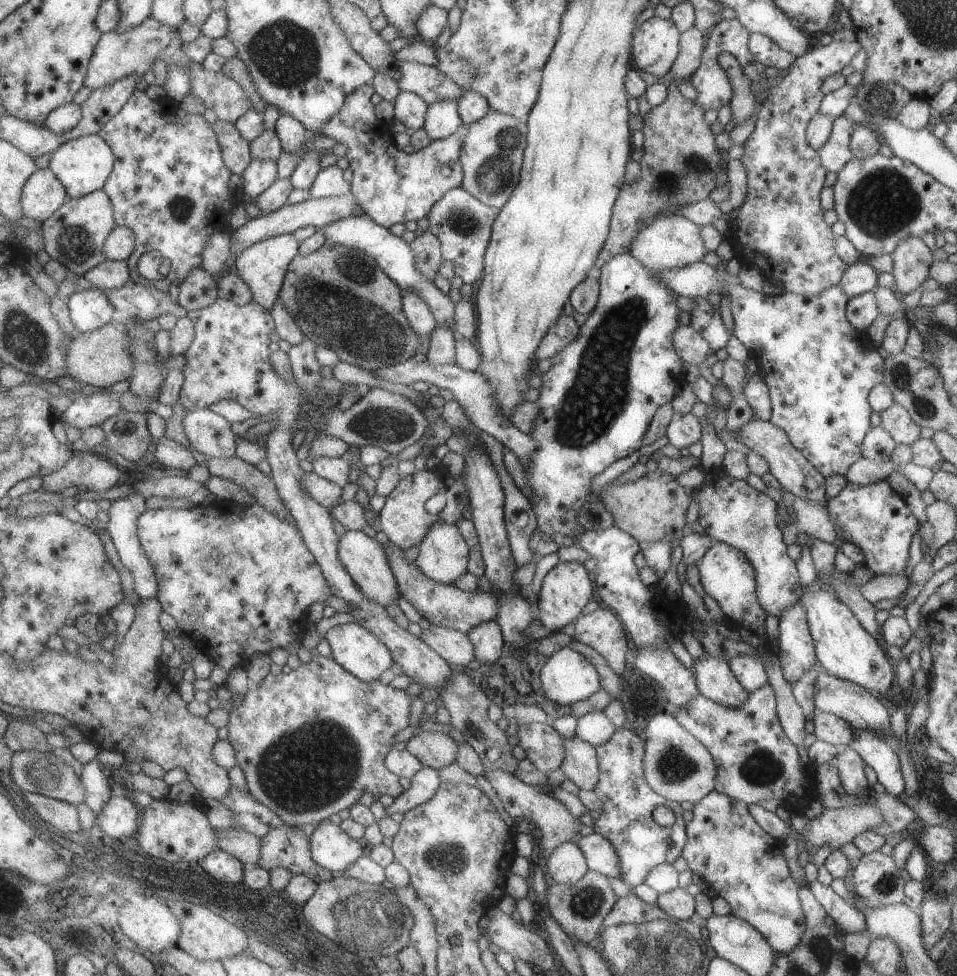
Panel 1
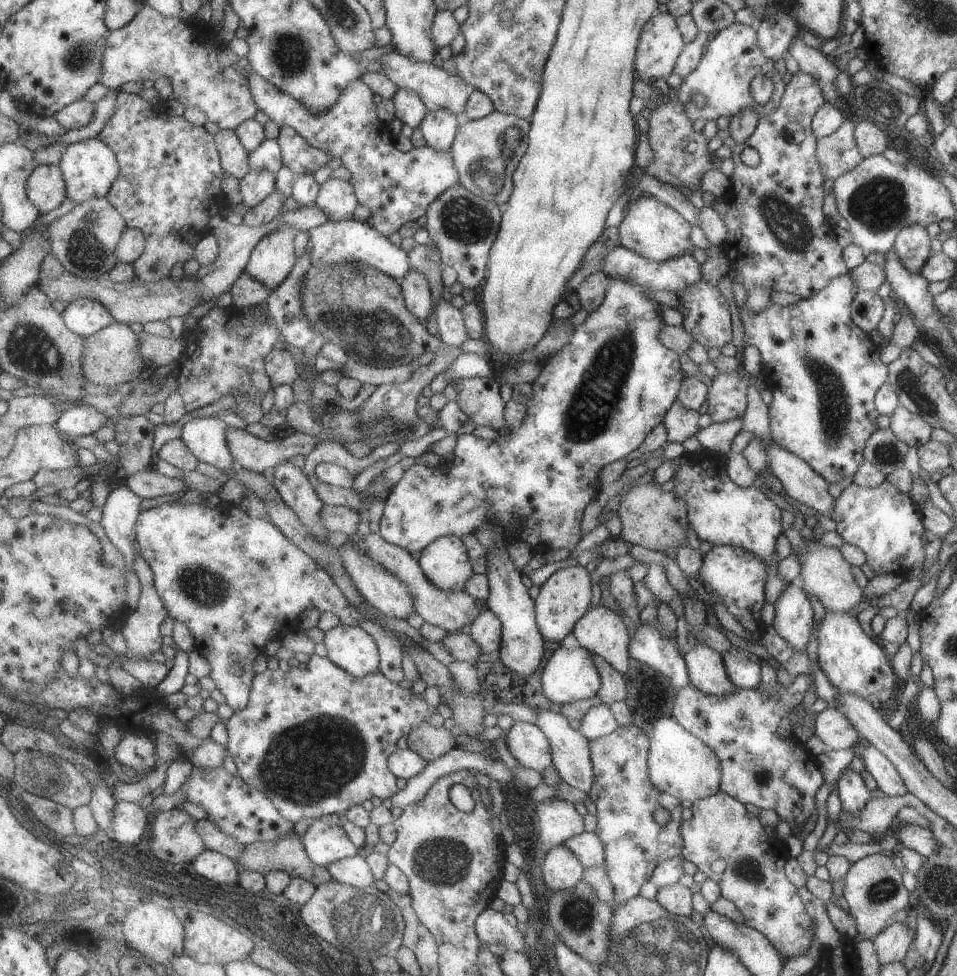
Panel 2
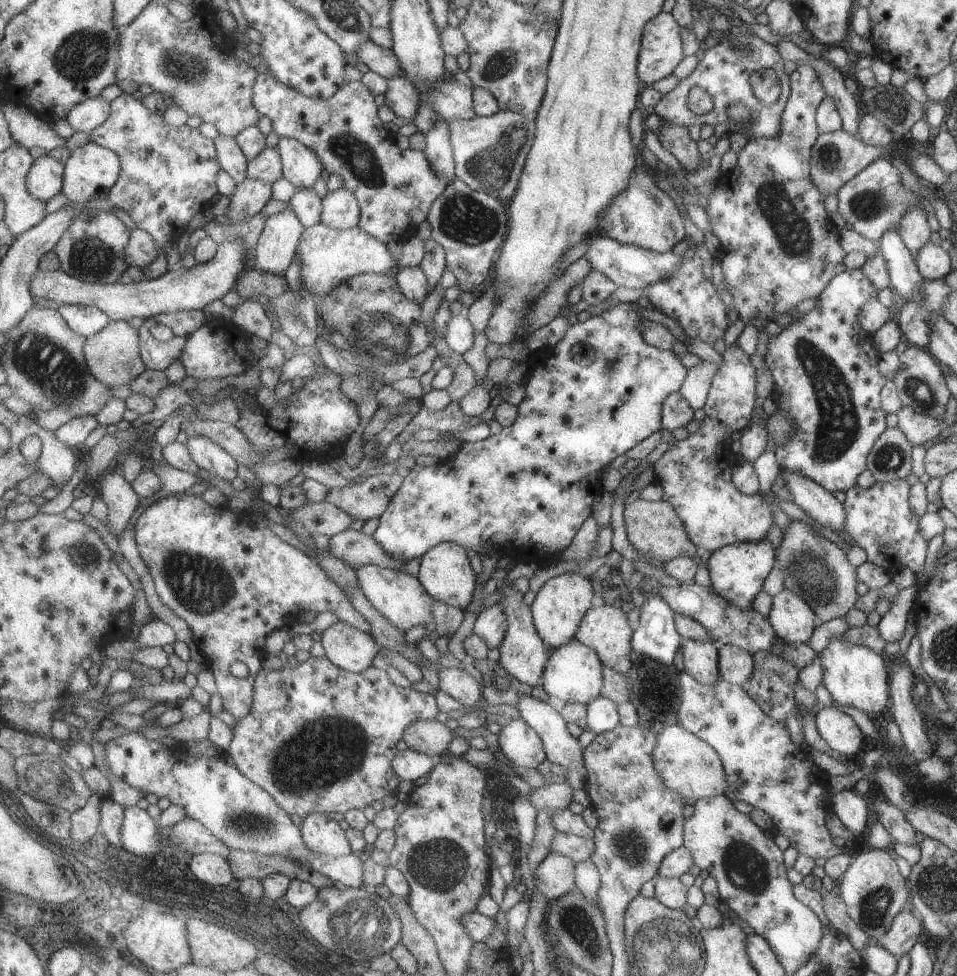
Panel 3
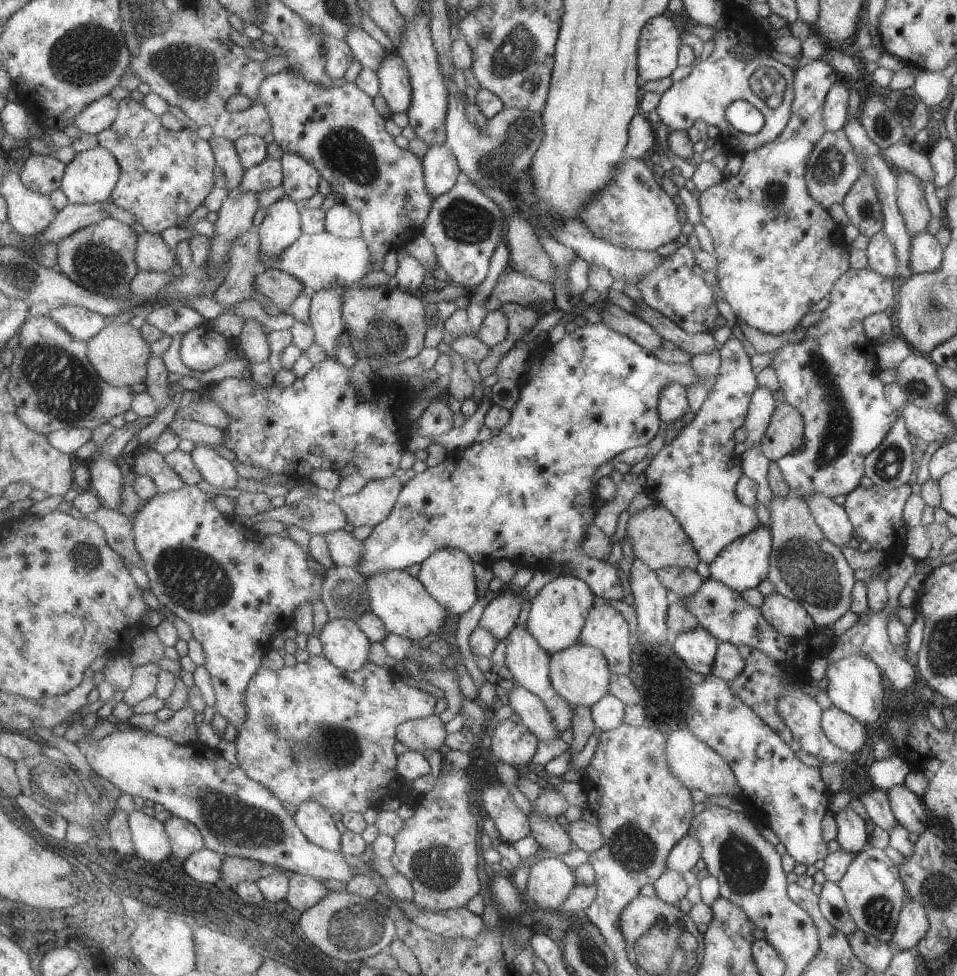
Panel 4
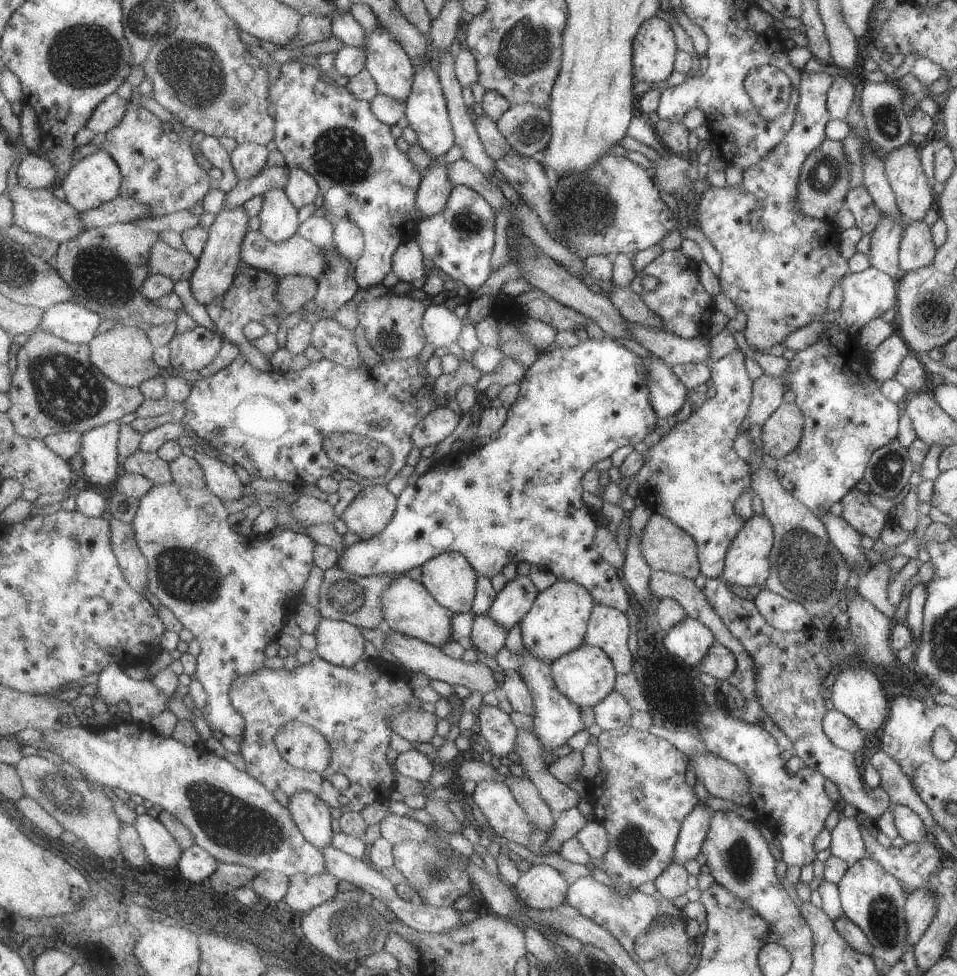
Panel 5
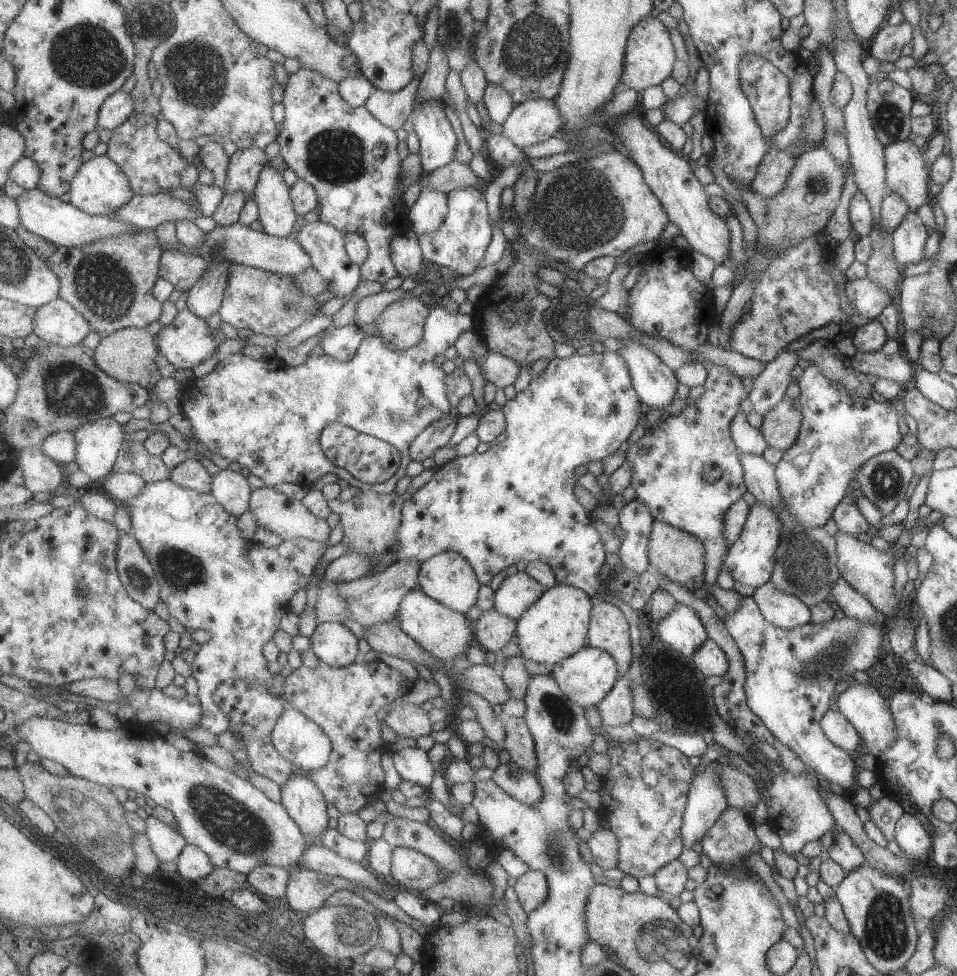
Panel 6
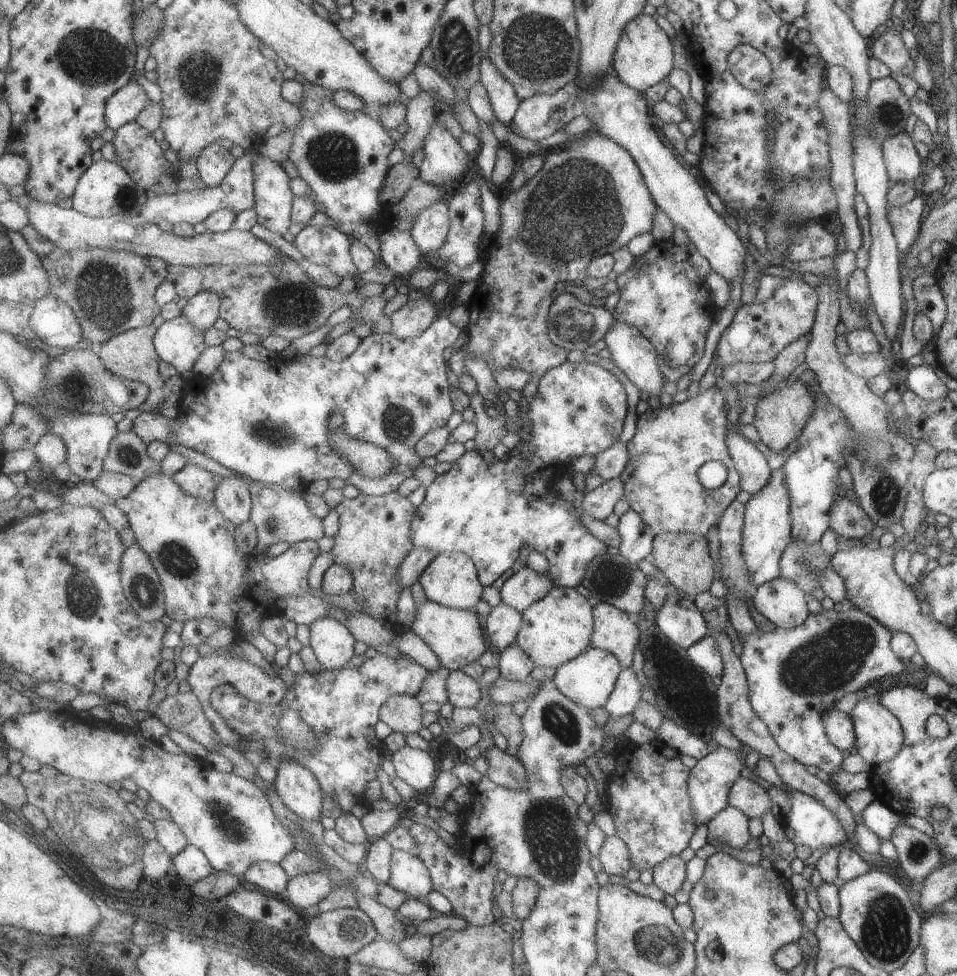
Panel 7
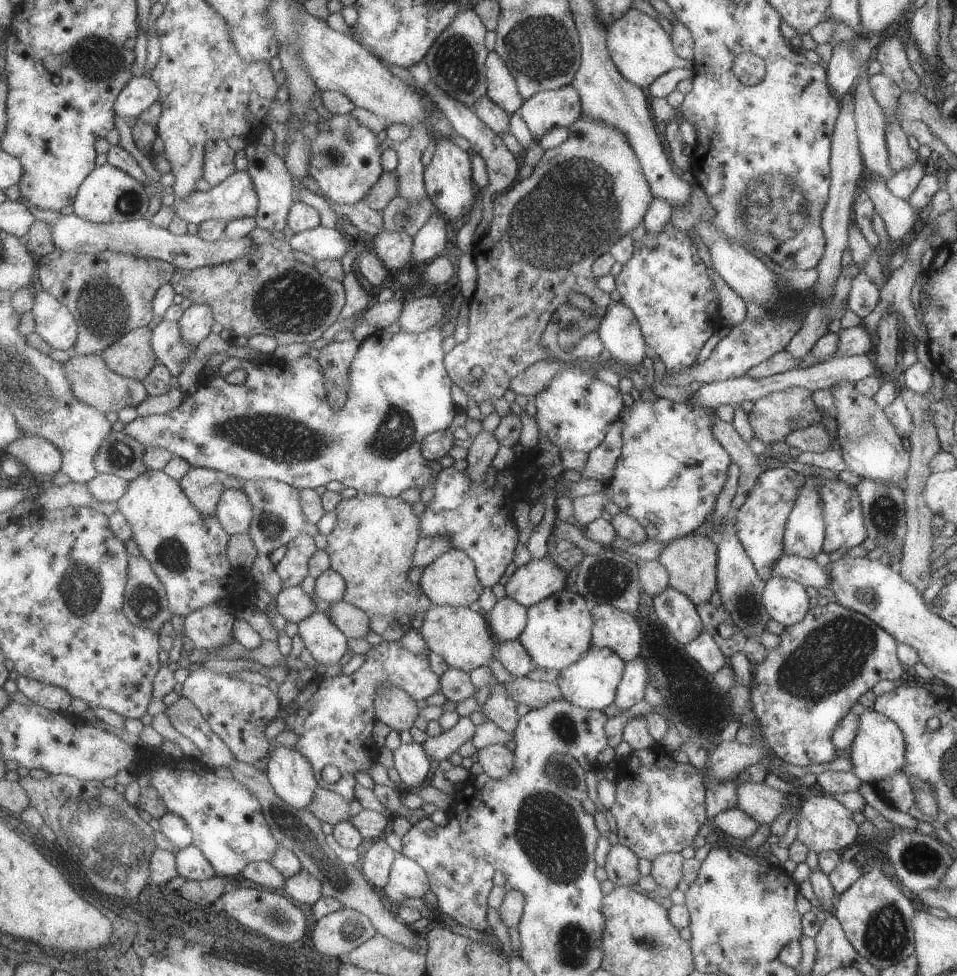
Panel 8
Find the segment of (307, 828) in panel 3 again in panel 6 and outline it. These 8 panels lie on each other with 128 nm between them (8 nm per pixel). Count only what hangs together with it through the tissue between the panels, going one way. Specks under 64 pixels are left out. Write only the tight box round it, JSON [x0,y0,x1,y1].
[283,774,330,843]

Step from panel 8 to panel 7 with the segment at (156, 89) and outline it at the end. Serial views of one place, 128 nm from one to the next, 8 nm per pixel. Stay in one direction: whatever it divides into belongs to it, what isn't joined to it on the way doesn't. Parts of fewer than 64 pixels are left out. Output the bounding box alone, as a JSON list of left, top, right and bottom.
[108,78,151,131]

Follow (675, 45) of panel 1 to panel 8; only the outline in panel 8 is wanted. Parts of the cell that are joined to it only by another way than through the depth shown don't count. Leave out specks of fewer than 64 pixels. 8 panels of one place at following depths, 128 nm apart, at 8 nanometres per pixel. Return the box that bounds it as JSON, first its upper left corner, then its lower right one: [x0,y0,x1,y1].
[607,6,693,90]

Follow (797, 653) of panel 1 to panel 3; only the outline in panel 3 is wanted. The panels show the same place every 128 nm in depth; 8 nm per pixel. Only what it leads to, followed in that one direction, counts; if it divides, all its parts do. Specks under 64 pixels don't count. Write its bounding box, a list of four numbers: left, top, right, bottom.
[767,588,818,645]

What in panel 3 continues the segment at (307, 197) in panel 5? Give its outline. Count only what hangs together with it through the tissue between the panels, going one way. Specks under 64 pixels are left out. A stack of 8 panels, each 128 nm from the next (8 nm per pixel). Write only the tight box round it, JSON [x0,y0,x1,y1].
[279,138,327,189]

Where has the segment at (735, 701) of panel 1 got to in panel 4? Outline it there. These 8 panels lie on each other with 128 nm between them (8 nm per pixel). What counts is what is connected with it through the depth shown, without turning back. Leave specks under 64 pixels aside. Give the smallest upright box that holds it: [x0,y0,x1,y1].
[671,624,719,676]

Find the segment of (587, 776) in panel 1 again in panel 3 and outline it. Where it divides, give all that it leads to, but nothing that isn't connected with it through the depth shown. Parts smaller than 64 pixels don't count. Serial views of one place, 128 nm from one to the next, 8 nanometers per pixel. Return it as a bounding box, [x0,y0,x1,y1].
[518,695,587,789]

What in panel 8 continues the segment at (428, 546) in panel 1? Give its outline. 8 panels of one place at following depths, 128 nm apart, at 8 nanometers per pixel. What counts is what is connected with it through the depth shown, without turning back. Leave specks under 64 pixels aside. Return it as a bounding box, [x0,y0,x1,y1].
[420,548,484,606]

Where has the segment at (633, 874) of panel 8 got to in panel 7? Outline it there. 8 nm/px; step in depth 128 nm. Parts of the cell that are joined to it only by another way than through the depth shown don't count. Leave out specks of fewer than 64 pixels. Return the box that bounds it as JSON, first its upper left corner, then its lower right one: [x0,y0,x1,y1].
[598,835,633,876]

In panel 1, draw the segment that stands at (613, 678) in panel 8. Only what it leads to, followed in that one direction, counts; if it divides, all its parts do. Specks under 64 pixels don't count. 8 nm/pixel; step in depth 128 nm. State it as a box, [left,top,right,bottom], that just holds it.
[542,647,603,706]

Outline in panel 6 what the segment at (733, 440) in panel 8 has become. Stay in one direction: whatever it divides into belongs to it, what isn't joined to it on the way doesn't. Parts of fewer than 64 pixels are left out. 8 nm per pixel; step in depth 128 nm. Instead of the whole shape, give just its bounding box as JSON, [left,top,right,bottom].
[739,454,840,607]

